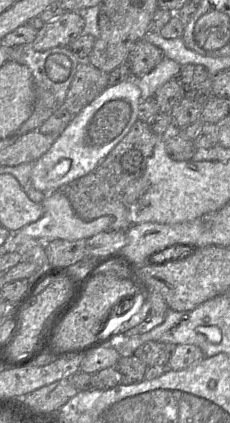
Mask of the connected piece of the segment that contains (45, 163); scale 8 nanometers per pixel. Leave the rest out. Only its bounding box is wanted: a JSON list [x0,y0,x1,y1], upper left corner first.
[31,78,141,193]

